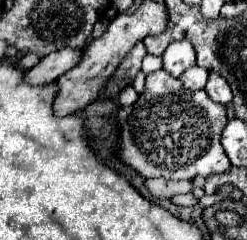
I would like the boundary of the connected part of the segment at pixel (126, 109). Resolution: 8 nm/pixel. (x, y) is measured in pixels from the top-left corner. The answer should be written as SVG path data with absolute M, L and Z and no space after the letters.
M157 70L147 74L145 90L139 94L135 106L117 106L113 118L119 124L119 146L117 158L139 172L143 178L165 178L165 180L189 180L193 176L209 176L231 168L231 162L221 146L221 130L227 122L225 106L217 104L205 94L205 90L185 90L185 86L167 74L167 70Z

